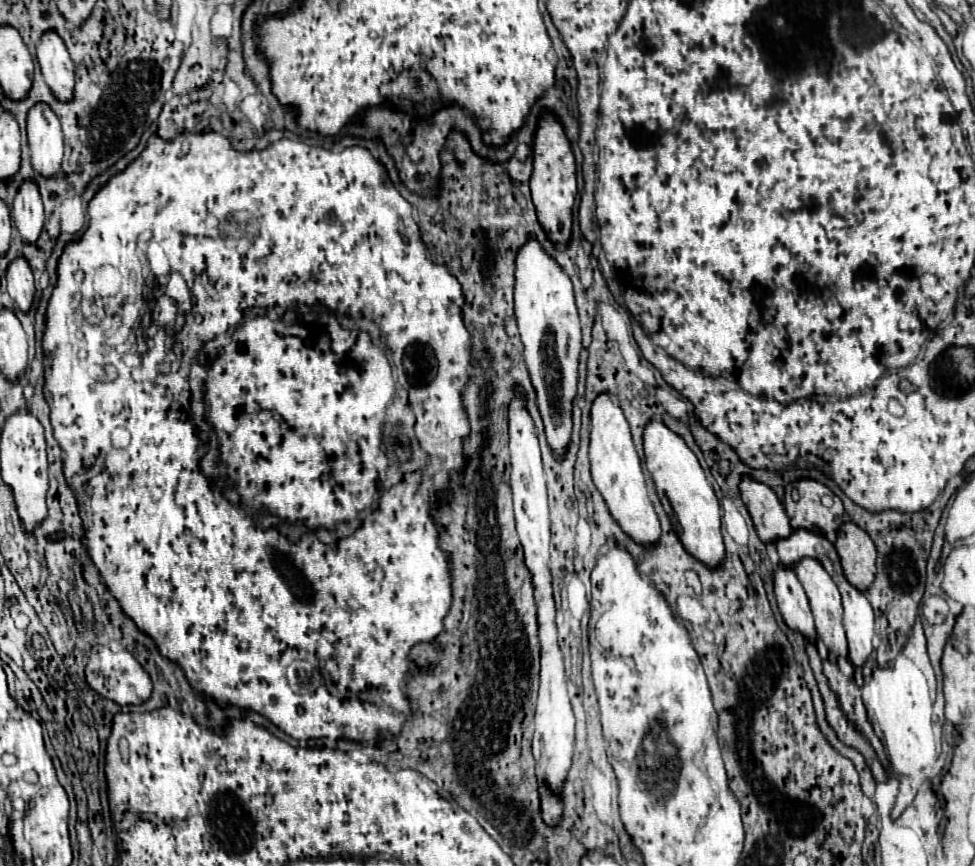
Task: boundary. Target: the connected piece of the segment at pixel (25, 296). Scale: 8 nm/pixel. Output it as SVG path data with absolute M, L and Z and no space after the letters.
M22 254L16 256L8 264L6 280L8 280L8 294L20 306L20 310L26 312L34 298L34 276L32 276L30 264L26 262L26 258Z

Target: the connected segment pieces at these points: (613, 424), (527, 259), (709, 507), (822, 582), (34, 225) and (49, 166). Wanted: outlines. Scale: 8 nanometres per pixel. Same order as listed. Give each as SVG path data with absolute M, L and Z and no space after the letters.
M598 394L598 398L592 402L590 410L590 464L592 464L592 480L600 494L604 496L610 514L620 524L620 528L632 536L640 544L656 544L660 538L660 524L658 516L654 512L652 502L648 500L646 482L640 466L638 452L632 442L630 426L626 422L626 416L622 414L622 408L612 402L610 394Z
M530 238L516 254L516 288L514 288L514 312L518 320L518 330L524 344L524 358L532 378L532 384L538 394L538 410L544 418L546 438L554 454L564 454L570 442L572 430L572 398L576 396L578 384L578 356L582 350L582 336L580 336L580 322L578 310L574 304L574 290L572 280L568 274L558 266L558 262L542 250L542 244L536 238Z
M654 420L644 430L644 458L646 468L654 478L656 492L666 512L678 526L674 530L678 532L684 548L706 566L716 568L724 560L724 542L720 534L720 502L714 494L714 488L706 480L696 454L662 420Z
M802 558L796 566L794 572L798 576L798 580L802 582L806 596L810 600L810 608L814 614L814 622L816 622L816 634L818 638L826 644L826 648L838 656L848 655L848 642L846 632L843 626L843 606L840 602L840 592L834 584L834 580L830 578L830 574L824 570L824 566L816 560L816 558Z
M24 180L14 198L14 222L18 232L22 234L24 242L36 242L40 230L44 226L44 208L42 196L38 192L36 182Z
M38 104L28 110L28 144L36 172L42 176L54 176L60 172L64 152L62 128L50 106Z

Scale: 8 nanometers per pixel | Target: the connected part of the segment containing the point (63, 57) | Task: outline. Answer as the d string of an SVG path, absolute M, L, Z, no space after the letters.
M46 30L36 48L42 76L58 100L70 100L74 92L74 64L56 30Z

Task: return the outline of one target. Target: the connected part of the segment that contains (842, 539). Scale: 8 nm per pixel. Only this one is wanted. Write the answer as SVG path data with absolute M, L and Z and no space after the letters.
M846 520L838 530L836 550L848 582L866 590L876 574L876 546L872 538L858 524Z

